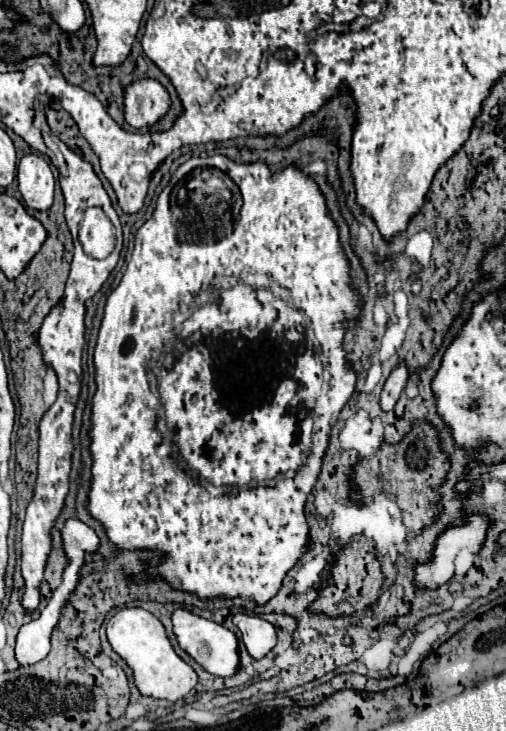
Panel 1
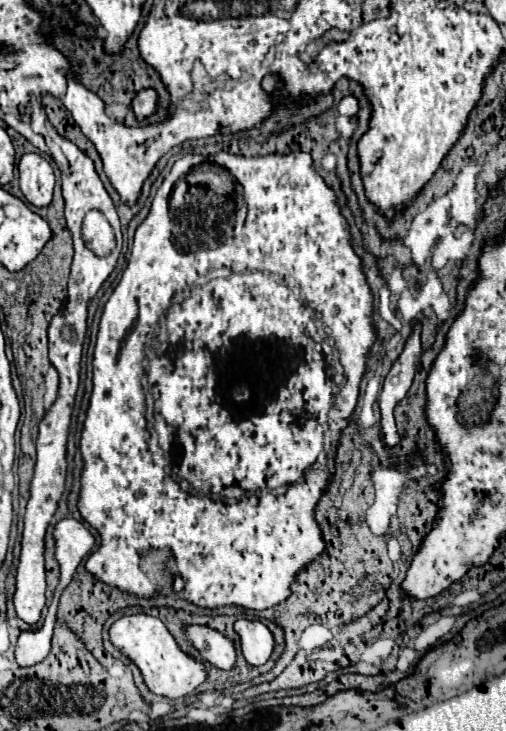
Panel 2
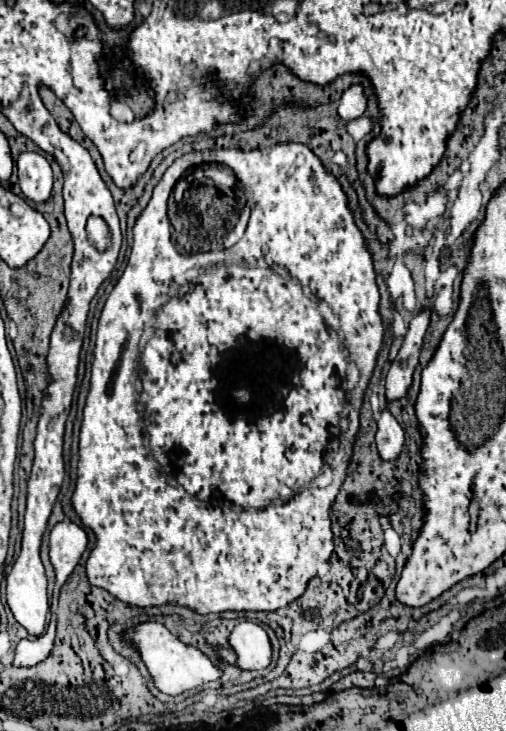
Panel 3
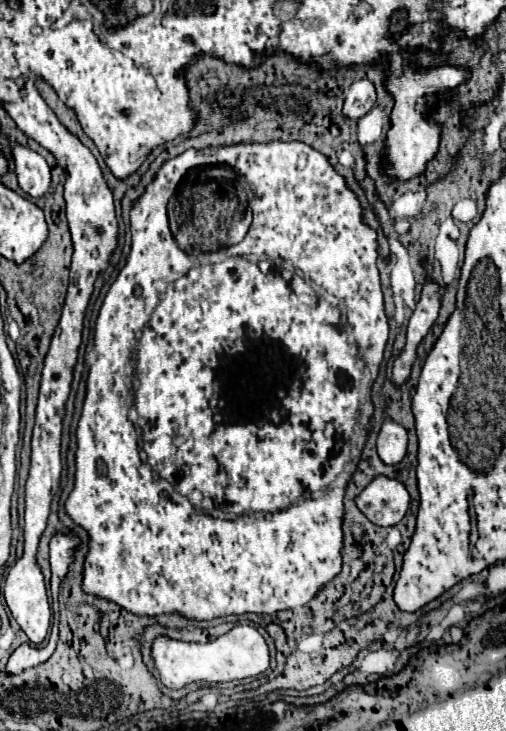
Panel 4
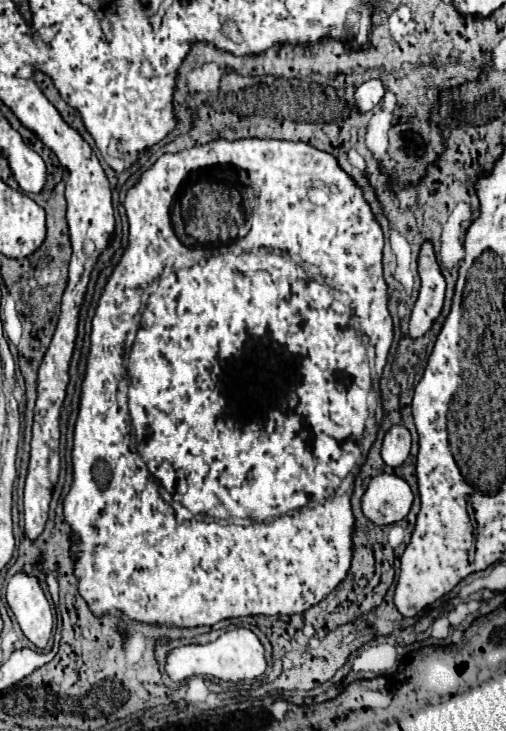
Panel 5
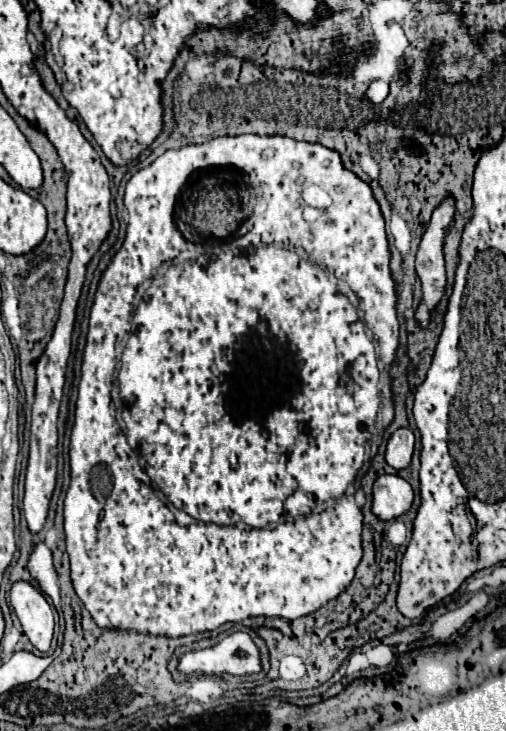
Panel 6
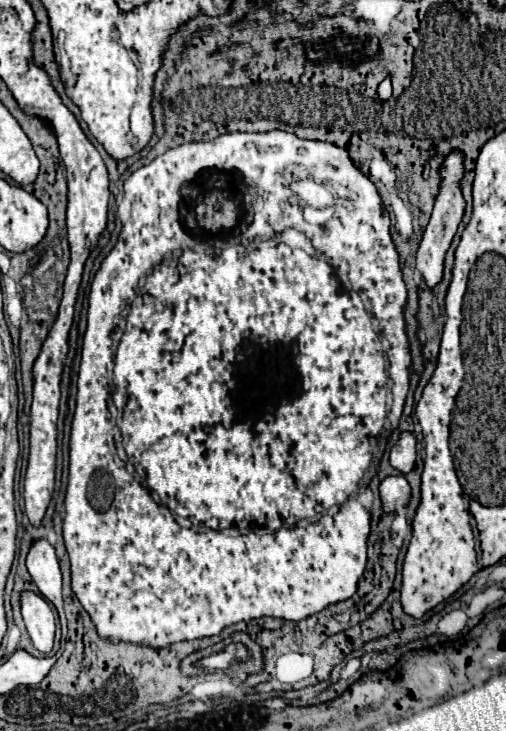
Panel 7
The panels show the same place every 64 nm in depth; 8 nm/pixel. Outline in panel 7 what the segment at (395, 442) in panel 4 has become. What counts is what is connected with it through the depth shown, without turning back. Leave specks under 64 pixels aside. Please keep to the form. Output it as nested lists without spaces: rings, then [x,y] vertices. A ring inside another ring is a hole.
[[[404,432],[390,452],[390,464],[396,470],[400,470],[400,474],[406,476],[408,472],[412,472],[414,462],[416,462],[416,440],[410,432]]]

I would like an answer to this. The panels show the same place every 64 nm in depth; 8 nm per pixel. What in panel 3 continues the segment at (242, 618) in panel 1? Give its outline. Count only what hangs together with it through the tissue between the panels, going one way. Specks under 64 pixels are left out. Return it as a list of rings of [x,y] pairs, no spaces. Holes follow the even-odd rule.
[[[254,622],[236,624],[230,634],[230,648],[236,654],[236,666],[240,670],[264,670],[272,658],[268,634]]]

